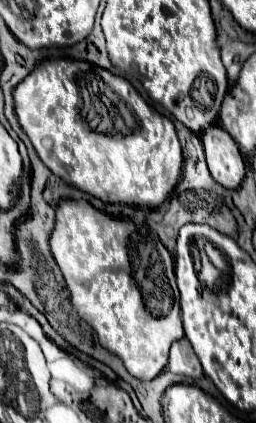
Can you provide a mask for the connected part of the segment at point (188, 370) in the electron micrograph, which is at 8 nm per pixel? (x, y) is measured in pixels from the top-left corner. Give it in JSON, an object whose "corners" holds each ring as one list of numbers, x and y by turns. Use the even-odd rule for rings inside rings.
{"corners":[[180,338,180,340,176,340,172,344,168,370,174,372,174,374,182,374,182,376,194,378,194,380,198,380,204,374,202,364,200,364,196,352,192,350,192,344,188,342,188,338]]}

